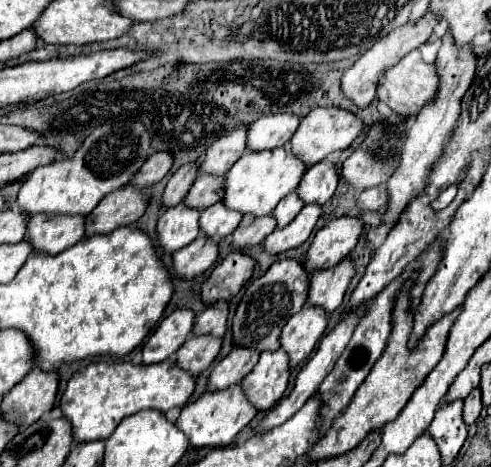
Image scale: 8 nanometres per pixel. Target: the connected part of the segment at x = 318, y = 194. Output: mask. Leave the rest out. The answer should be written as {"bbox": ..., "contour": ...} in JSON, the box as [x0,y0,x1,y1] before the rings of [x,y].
{"bbox":[296,161,338,205],"contour":[[[320,161],[306,169],[304,177],[300,179],[300,185],[296,187],[296,193],[304,205],[324,205],[338,185],[338,171],[334,163]]]}

